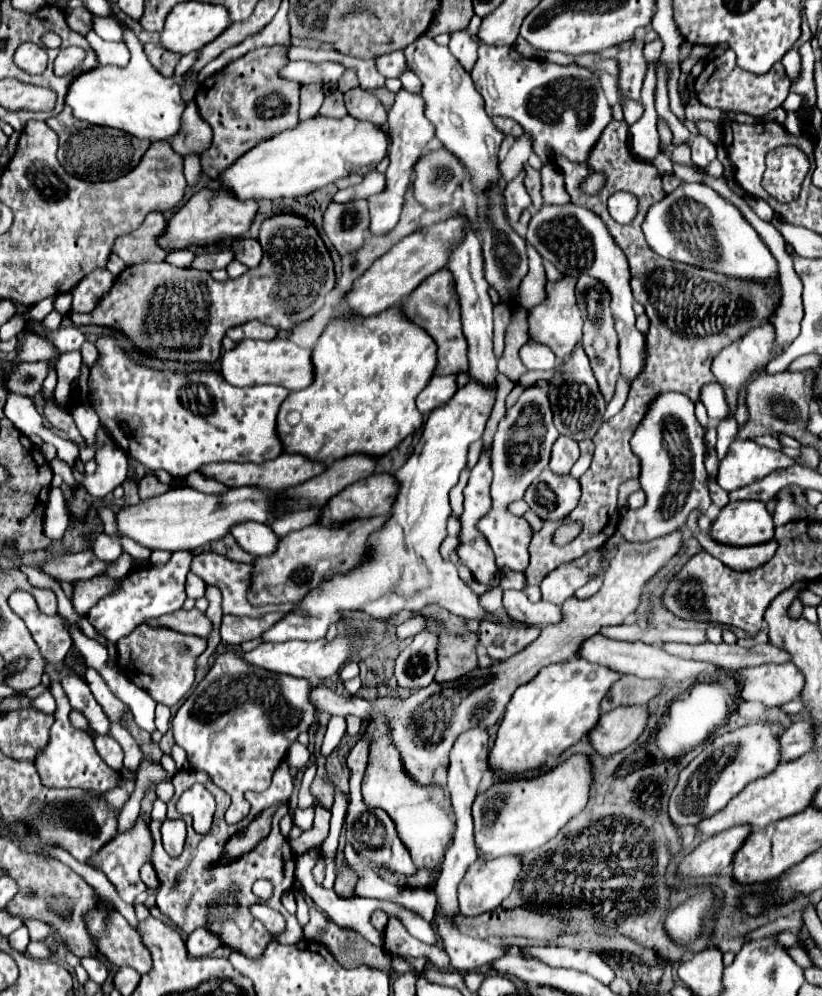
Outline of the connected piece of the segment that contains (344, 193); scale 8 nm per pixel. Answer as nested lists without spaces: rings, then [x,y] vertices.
[[[377,170],[369,172],[361,184],[357,186],[351,186],[351,188],[345,188],[345,190],[339,190],[335,196],[333,196],[333,202],[339,202],[339,204],[345,204],[345,202],[351,202],[351,200],[359,200],[359,198],[369,198],[371,194],[377,194],[385,188],[385,176],[379,174]]]

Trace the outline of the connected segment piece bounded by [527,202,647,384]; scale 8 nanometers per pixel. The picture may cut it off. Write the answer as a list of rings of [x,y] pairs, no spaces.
[[[573,202],[555,206],[543,204],[529,222],[527,242],[535,246],[541,258],[547,258],[557,266],[557,270],[571,270],[573,274],[589,274],[601,280],[611,292],[611,308],[615,318],[615,328],[619,334],[619,354],[621,354],[621,376],[631,384],[645,368],[645,334],[635,328],[635,314],[631,308],[633,296],[629,288],[629,266],[621,248],[613,242],[603,220],[587,208]]]

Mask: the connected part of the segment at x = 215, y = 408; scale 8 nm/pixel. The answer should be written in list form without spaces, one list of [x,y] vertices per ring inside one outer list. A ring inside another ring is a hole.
[[[99,338],[97,342],[97,348],[99,348],[99,366],[95,366],[91,370],[91,388],[93,388],[93,396],[95,396],[95,402],[93,402],[93,408],[95,412],[99,414],[101,418],[101,424],[105,426],[105,430],[109,432],[109,436],[115,440],[115,444],[127,454],[131,456],[133,460],[141,462],[143,466],[151,468],[151,470],[167,470],[171,476],[187,476],[191,472],[195,472],[197,468],[201,468],[203,464],[211,464],[211,462],[253,462],[253,464],[263,464],[267,460],[273,460],[277,458],[281,452],[283,452],[283,444],[279,440],[279,434],[277,434],[277,412],[279,412],[279,406],[283,404],[283,400],[289,396],[289,390],[285,390],[283,386],[275,386],[275,384],[263,384],[263,386],[251,386],[251,388],[235,388],[231,384],[225,382],[225,378],[215,372],[215,370],[201,370],[201,372],[165,372],[165,370],[149,370],[149,368],[141,368],[137,366],[135,362],[131,362],[127,358],[127,354],[123,352],[123,348],[113,340],[113,338]]]

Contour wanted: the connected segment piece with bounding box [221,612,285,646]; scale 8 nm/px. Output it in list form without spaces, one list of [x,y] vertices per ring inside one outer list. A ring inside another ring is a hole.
[[[271,612],[265,614],[261,618],[239,618],[239,616],[223,616],[223,642],[237,646],[245,640],[253,640],[257,636],[261,636],[263,632],[267,632],[269,628],[273,628],[279,620],[283,620],[285,612]]]

